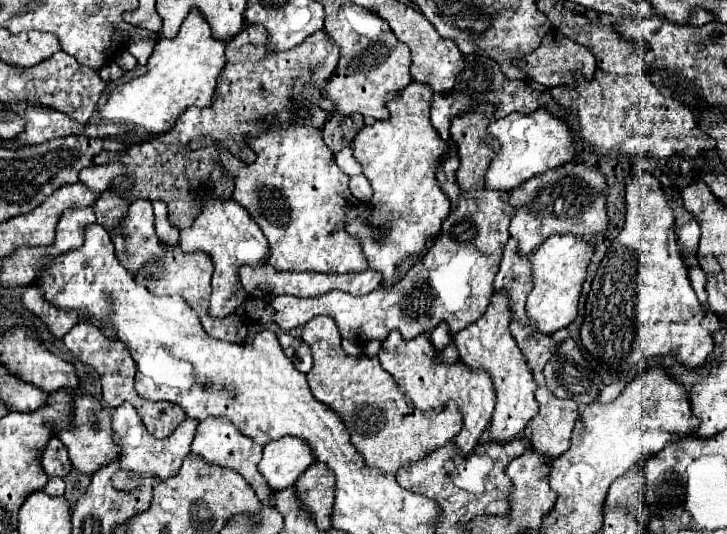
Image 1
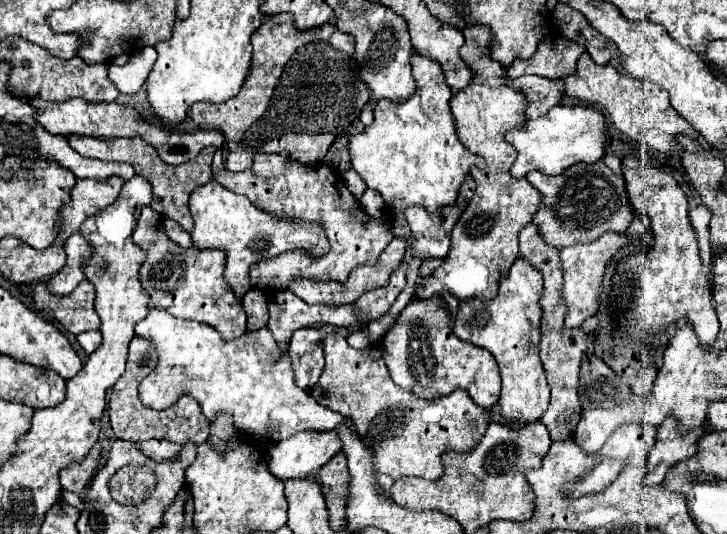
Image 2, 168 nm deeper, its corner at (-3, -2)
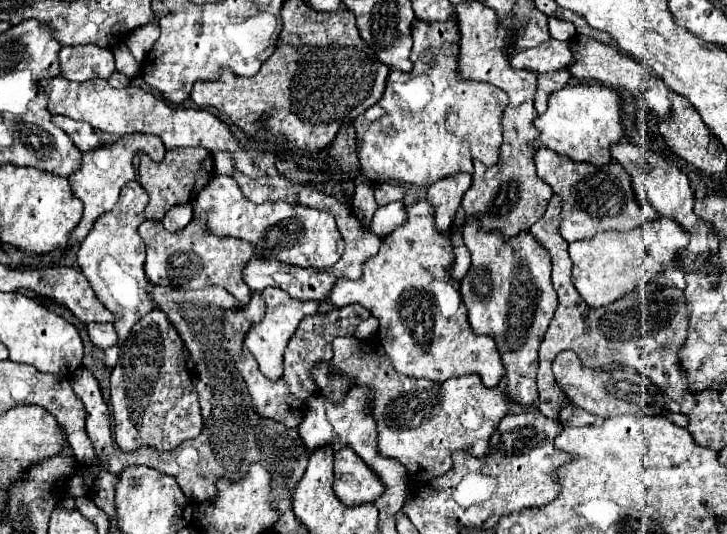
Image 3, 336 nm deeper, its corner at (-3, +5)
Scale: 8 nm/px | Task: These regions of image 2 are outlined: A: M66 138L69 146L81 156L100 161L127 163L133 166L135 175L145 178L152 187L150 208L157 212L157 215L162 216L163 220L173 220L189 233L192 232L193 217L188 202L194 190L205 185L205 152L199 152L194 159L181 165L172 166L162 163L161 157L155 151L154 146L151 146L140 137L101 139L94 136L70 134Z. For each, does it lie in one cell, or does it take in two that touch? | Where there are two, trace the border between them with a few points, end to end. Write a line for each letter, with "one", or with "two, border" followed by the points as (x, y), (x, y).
A: one

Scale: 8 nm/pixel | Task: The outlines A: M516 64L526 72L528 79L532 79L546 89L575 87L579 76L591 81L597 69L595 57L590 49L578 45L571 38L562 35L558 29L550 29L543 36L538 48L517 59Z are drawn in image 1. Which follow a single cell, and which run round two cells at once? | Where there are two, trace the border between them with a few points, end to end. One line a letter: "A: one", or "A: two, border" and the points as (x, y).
A: one

